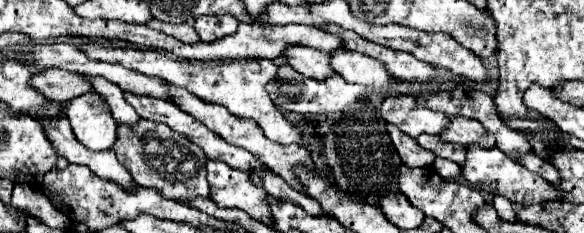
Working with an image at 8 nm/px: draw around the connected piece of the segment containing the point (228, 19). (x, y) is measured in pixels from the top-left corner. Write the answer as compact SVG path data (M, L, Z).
M200 16L200 18L196 18L194 28L196 28L200 40L212 42L212 40L218 40L220 36L234 34L238 24L240 22L234 16Z

